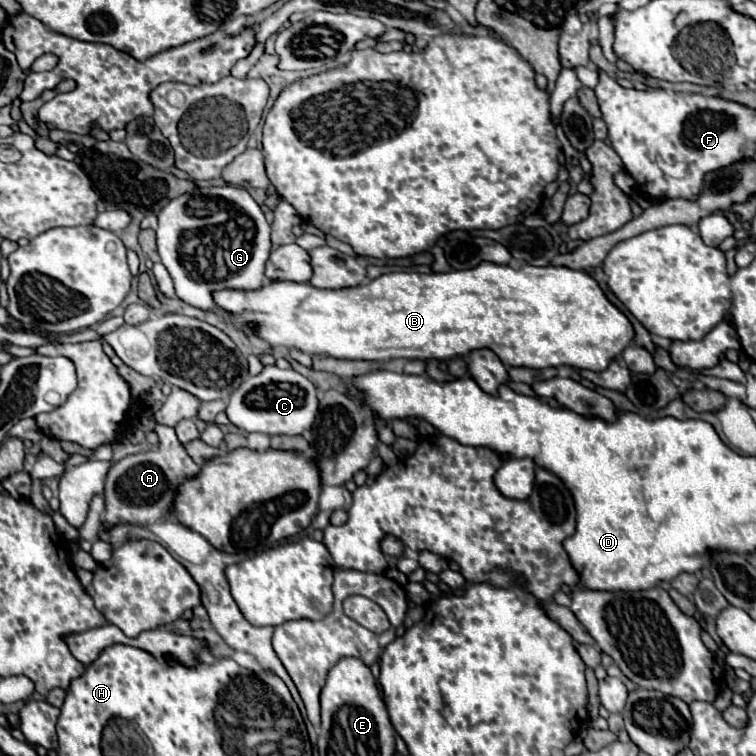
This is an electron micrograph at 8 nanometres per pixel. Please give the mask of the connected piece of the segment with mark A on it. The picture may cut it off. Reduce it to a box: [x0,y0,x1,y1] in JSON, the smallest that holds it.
[105,425,199,525]

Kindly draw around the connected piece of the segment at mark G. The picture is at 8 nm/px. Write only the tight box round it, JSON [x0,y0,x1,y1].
[157,185,271,311]

